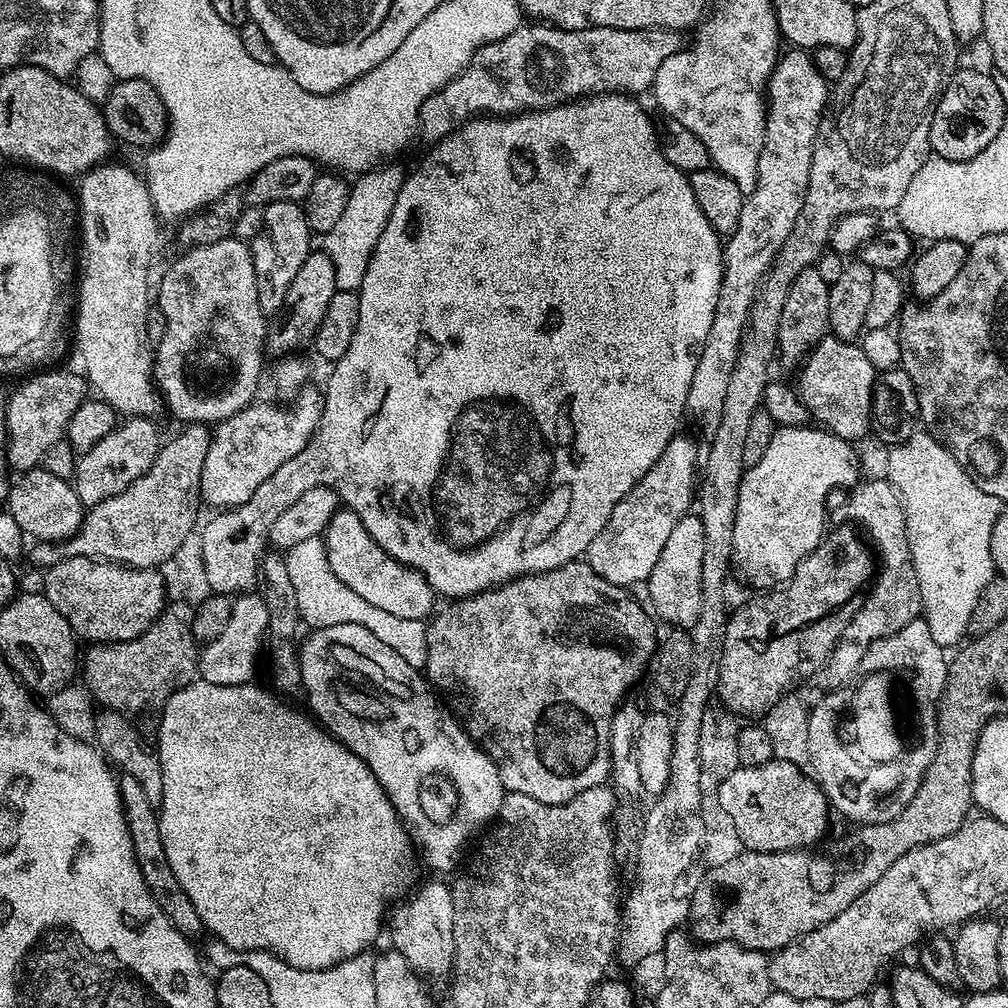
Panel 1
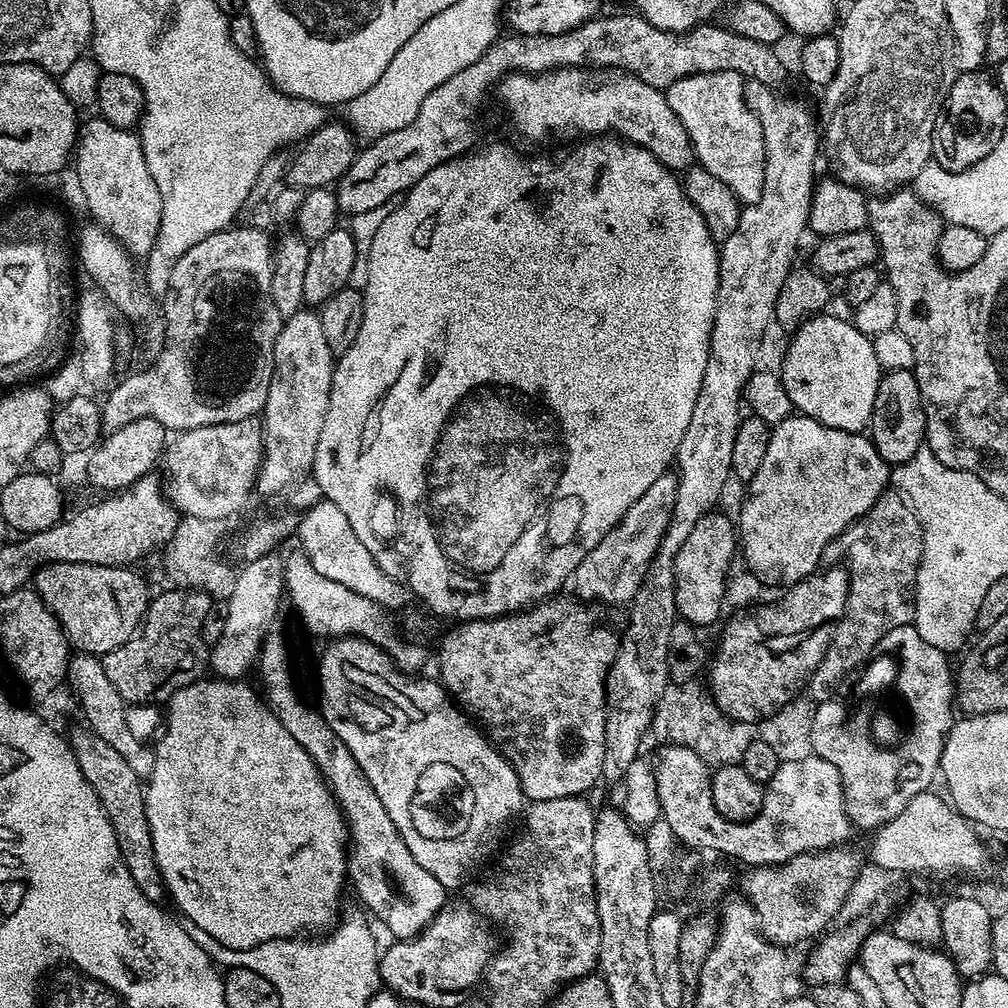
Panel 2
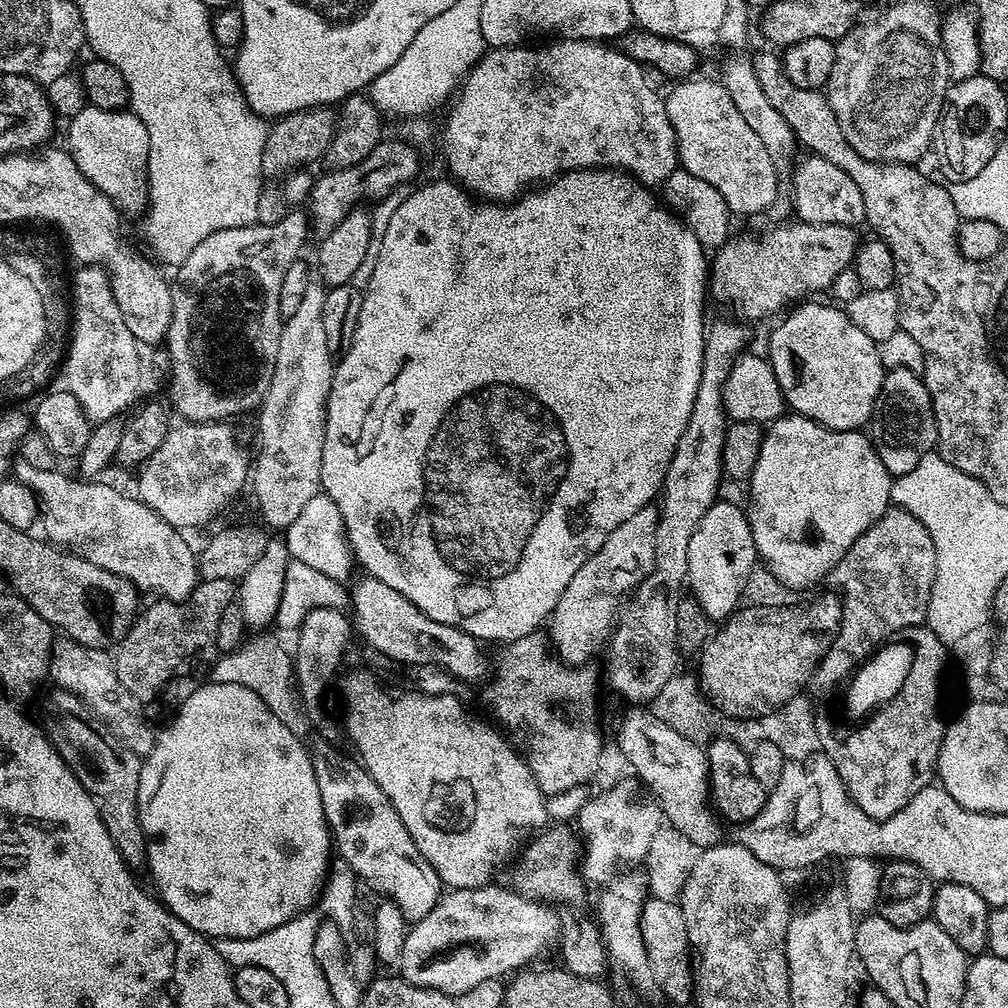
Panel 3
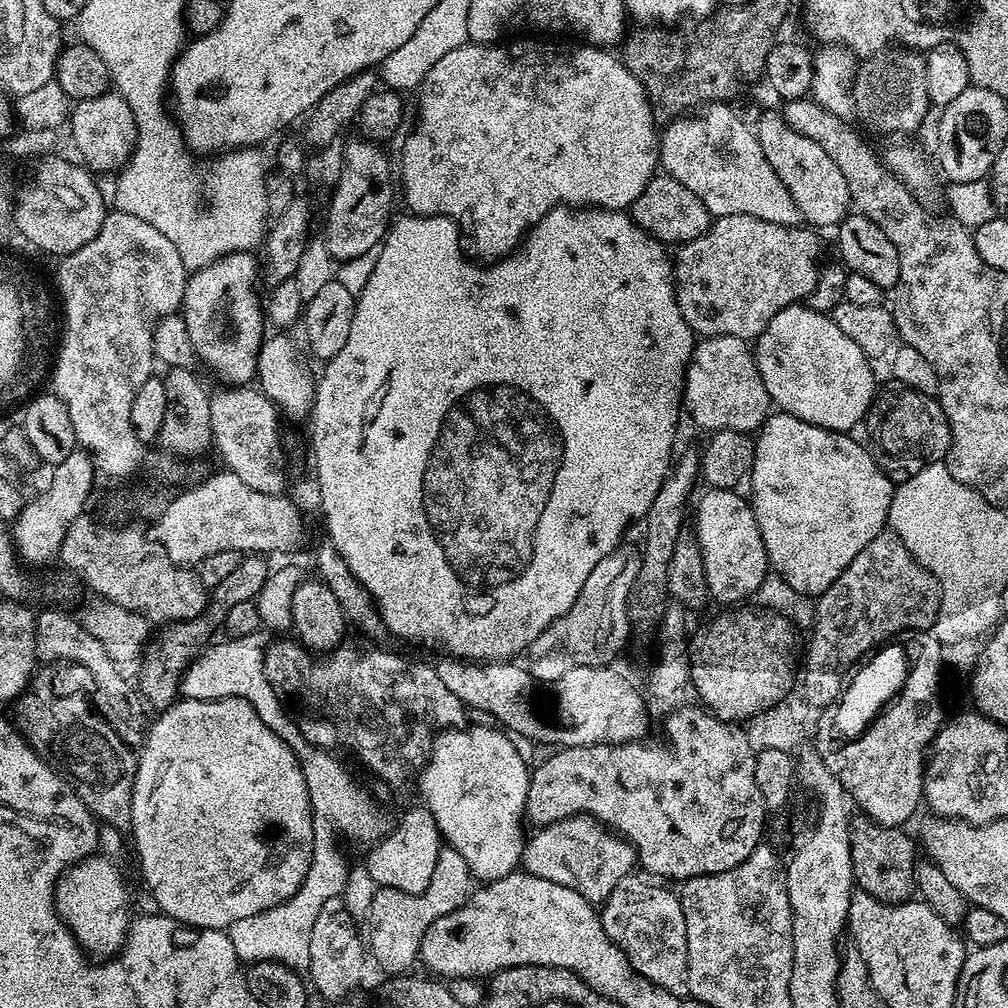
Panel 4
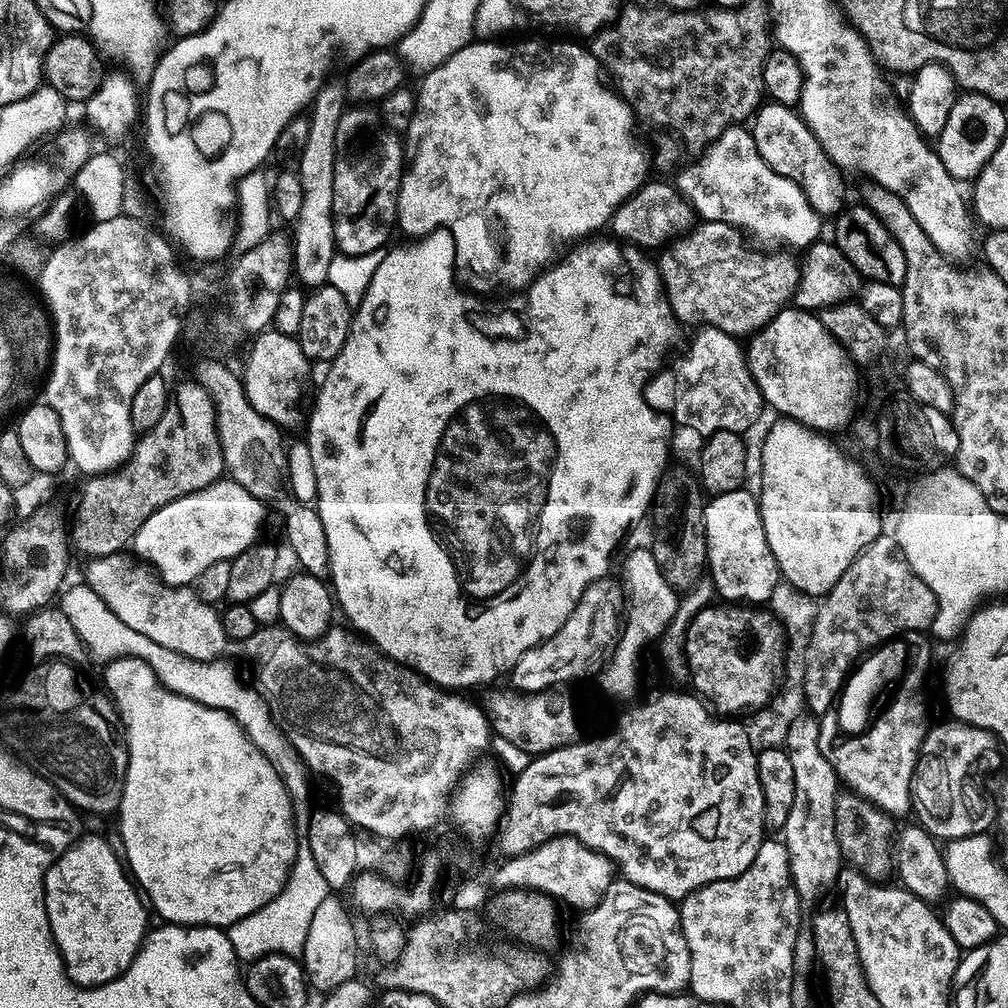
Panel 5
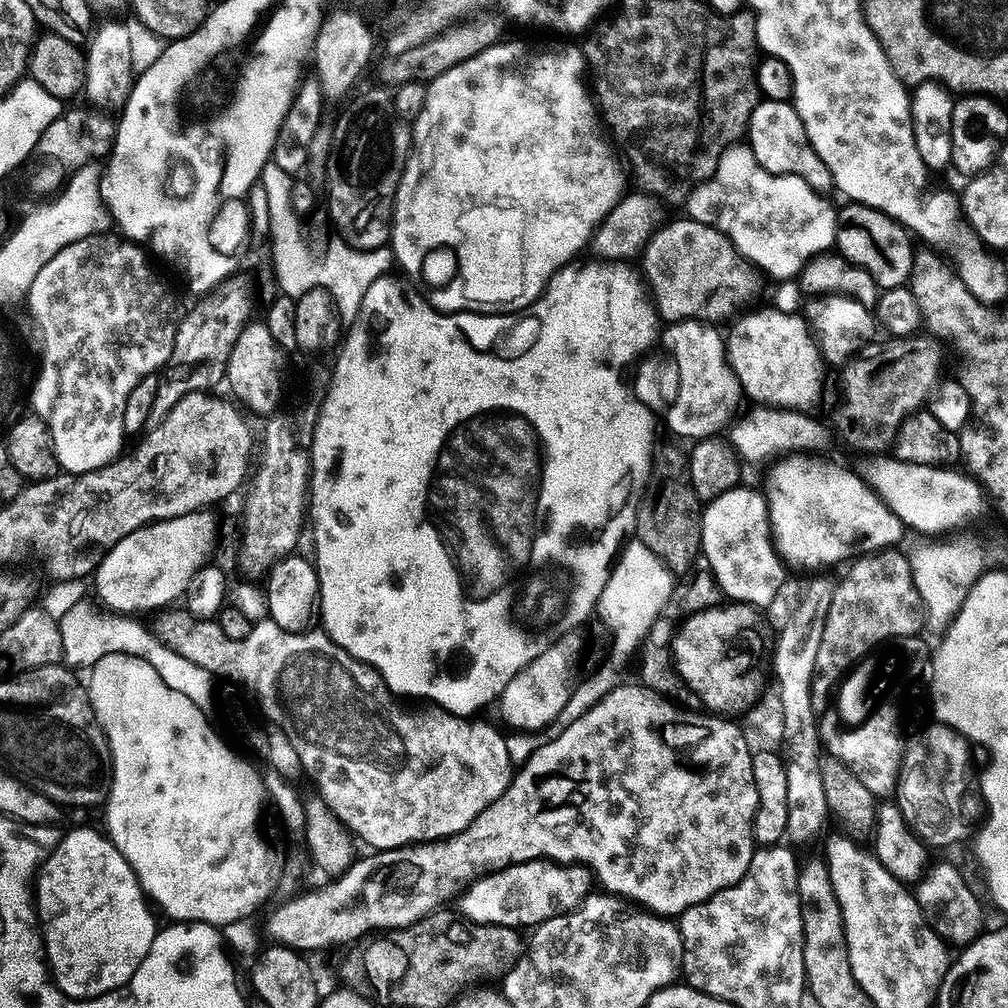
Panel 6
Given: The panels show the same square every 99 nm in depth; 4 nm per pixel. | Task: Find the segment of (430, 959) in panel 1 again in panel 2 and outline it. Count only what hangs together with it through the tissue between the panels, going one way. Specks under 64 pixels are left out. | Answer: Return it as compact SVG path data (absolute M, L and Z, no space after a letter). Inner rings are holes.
M332 736L332 740L304 740L301 746L320 767L344 813L350 837L351 885L353 882L365 906L393 932L396 940L412 940L440 913L440 907L446 902L446 889L414 858L382 804L382 798L378 798L374 786L370 786L346 742L342 742L342 738L336 740L337 736Z

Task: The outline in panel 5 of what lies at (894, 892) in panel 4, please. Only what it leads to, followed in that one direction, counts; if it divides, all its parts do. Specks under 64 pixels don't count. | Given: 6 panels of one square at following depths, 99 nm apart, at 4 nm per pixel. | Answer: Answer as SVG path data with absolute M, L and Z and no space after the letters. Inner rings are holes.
M840 790L834 802L834 830L838 834L838 846L841 857L848 860L853 869L869 878L884 878L893 871L892 850L894 847L893 817L867 800L865 796L851 790Z

